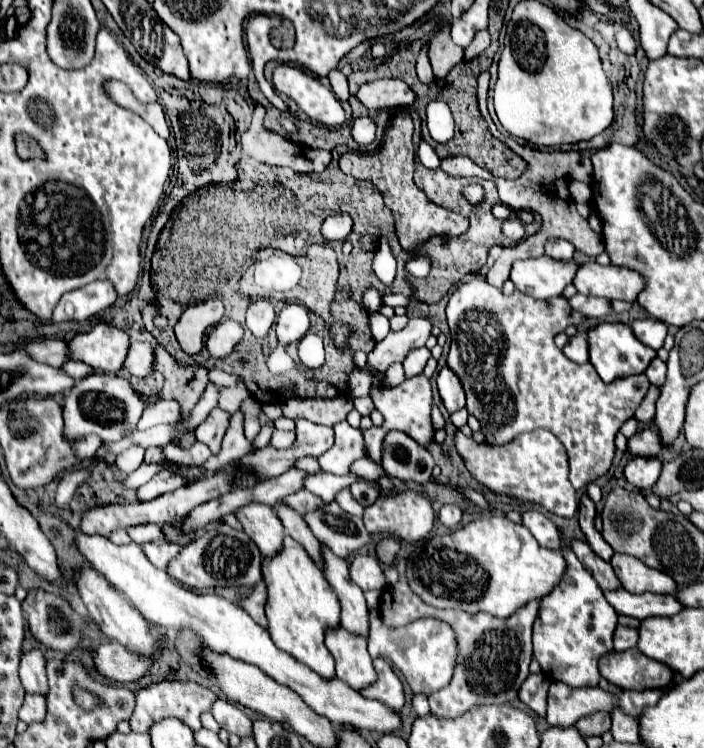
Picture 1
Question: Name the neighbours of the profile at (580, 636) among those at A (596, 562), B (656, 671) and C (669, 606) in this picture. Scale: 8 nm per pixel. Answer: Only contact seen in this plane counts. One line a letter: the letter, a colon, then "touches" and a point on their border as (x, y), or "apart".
A: touches (586, 569)
B: touches (599, 660)
C: touches (609, 603)

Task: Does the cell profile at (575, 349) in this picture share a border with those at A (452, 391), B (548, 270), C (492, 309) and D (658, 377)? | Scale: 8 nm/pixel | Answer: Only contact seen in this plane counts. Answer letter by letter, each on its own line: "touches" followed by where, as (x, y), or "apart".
A: apart
B: apart
C: touches (571, 360)
D: apart

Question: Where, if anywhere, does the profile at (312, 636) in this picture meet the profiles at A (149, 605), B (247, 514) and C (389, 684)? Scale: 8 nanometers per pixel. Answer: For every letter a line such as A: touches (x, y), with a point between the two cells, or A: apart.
A: touches (297, 659)
B: touches (278, 551)
C: apart

